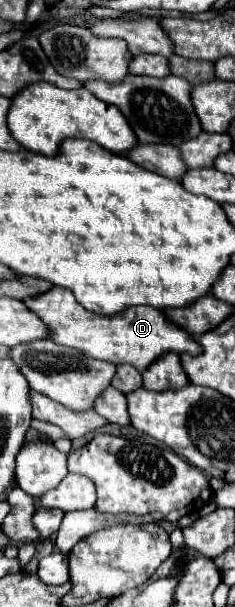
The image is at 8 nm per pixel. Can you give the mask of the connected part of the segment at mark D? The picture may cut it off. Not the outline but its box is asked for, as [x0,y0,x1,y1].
[23,286,199,372]

